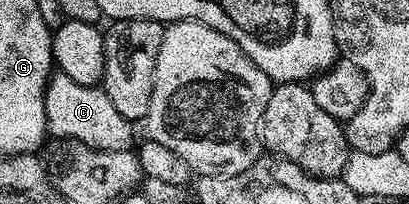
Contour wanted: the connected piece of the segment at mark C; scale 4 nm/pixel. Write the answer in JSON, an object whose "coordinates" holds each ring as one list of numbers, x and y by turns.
{"coordinates":[[54,73,50,75,49,82,45,85,43,103,46,130,51,136,59,139,75,139,92,149,105,151,128,151,135,142,135,124,116,110,116,105,108,101,108,93,103,91,101,86,76,85,72,77]]}

